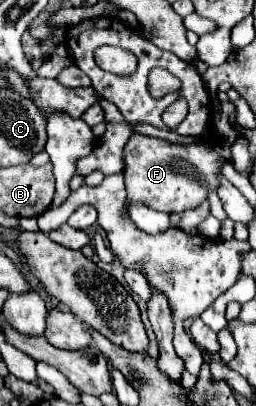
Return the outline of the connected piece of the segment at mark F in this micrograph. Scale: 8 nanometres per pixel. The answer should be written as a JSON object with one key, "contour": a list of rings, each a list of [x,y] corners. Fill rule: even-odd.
{"contour":[[[134,133],[124,149],[124,181],[128,199],[138,199],[162,213],[182,213],[186,209],[196,209],[208,199],[210,191],[218,189],[222,159],[224,157],[204,143],[182,145]],[[180,171],[192,171],[192,175],[184,175]]]}

